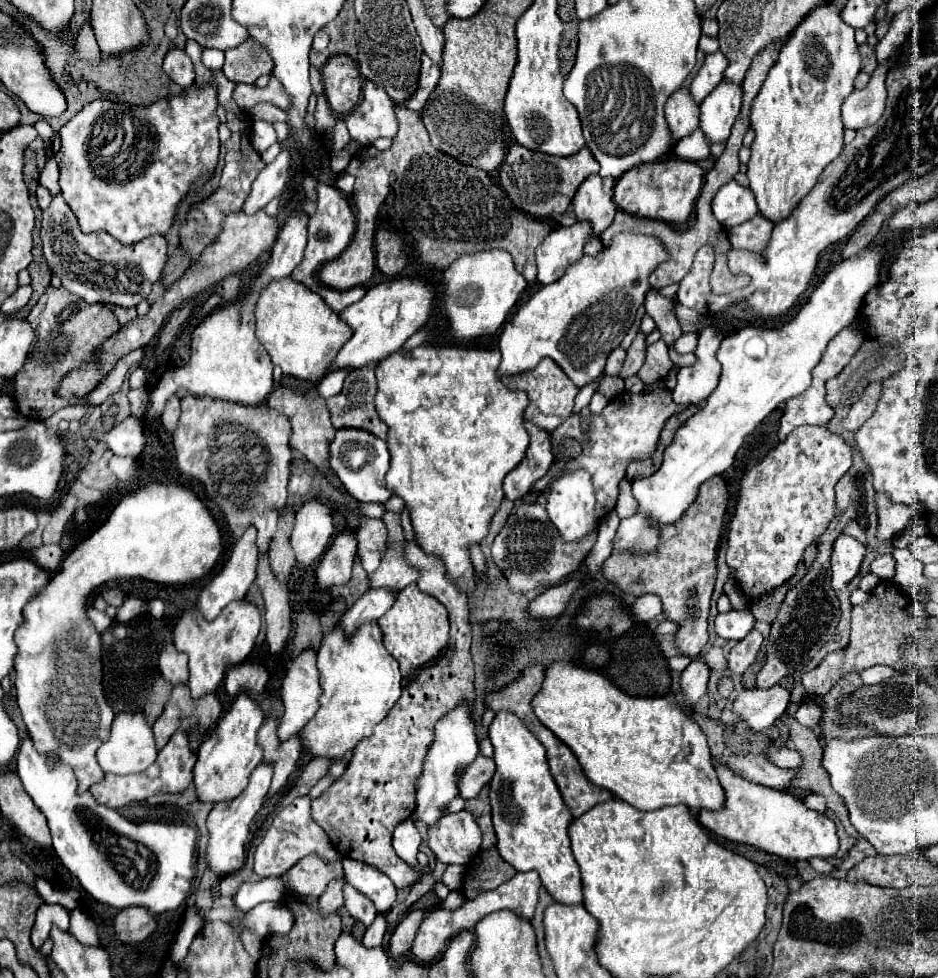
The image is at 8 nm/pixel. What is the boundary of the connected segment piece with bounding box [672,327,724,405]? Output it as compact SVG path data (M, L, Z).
M708 327L700 333L700 343L696 349L698 361L692 367L682 367L678 371L678 383L672 391L674 403L680 405L700 405L718 385L720 363L716 361L716 351L724 335Z

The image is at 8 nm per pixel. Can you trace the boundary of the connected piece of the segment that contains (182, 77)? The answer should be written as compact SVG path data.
M170 49L166 53L164 71L182 89L188 89L194 83L194 69L192 69L192 63L190 63L190 57L182 49Z

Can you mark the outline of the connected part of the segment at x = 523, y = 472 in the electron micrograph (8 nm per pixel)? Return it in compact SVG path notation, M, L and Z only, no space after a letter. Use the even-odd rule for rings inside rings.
M526 423L526 431L530 435L528 455L504 479L504 493L508 501L520 501L524 495L528 495L532 491L532 485L542 479L554 463L550 435L532 423Z

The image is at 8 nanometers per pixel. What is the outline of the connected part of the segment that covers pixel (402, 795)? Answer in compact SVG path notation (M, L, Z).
M414 541L402 543L404 561L420 571L416 581L422 593L436 597L450 613L450 641L446 651L440 653L434 663L422 667L402 687L402 695L396 707L388 713L384 723L376 725L370 737L364 737L350 759L348 771L334 781L318 799L312 801L312 817L326 831L330 843L340 855L368 863L374 869L390 877L398 889L412 887L422 879L422 873L404 863L392 849L392 831L398 823L412 817L414 803L414 779L422 769L426 749L434 739L436 721L448 713L460 701L476 699L474 693L474 663L470 657L472 625L468 615L468 599L458 593L454 583L446 577L440 559L424 555Z

